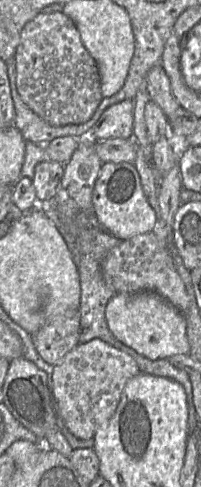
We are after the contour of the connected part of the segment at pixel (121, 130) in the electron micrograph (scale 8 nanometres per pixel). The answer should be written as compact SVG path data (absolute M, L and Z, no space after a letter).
M124 100L108 107L91 131L92 140L133 139L134 103Z

